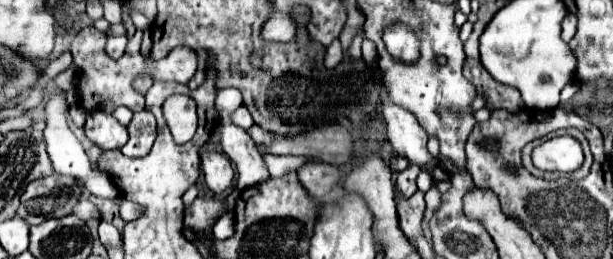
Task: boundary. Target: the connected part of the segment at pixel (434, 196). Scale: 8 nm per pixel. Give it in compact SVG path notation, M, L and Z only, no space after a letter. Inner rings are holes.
M432 187L428 193L426 193L426 215L424 215L424 229L428 227L428 219L432 217L434 209L438 207L438 199L440 199L440 193L436 187Z

